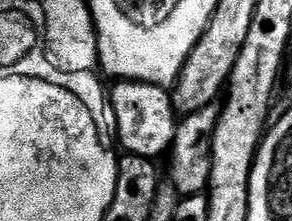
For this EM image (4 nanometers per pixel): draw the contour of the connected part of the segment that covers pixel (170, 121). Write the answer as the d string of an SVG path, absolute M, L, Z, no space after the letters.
M132 80L113 86L115 88L109 89L108 99L114 111L117 143L123 149L126 147L125 151L131 156L165 157L174 145L174 135L179 126L171 93L157 84L140 84Z

